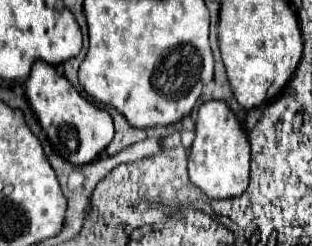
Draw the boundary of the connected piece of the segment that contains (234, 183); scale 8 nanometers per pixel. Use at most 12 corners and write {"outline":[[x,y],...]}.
{"outline":[[205,101],[189,179],[211,199],[249,183],[249,137],[225,101]]}

